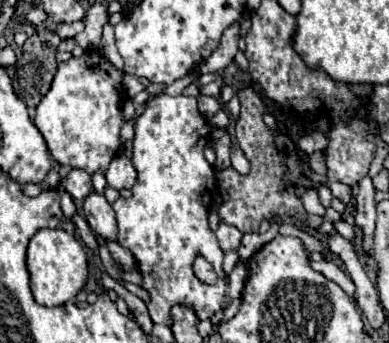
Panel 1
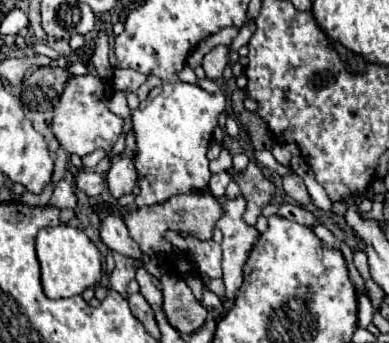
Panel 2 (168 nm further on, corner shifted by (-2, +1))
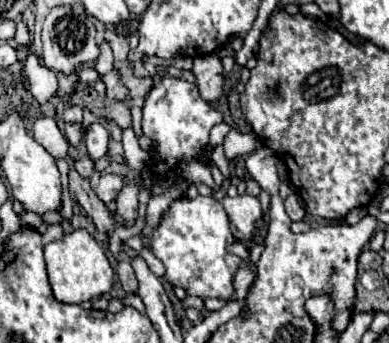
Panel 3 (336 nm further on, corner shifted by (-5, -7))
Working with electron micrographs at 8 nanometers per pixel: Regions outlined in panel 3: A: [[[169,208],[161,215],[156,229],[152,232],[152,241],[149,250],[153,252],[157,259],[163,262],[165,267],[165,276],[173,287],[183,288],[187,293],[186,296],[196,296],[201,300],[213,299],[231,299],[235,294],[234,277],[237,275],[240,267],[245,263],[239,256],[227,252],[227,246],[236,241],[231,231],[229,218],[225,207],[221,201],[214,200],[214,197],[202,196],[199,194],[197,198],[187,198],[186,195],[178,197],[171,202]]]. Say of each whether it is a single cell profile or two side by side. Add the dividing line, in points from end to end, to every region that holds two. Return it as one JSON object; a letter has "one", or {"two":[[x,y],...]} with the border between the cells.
{"A":"one"}

